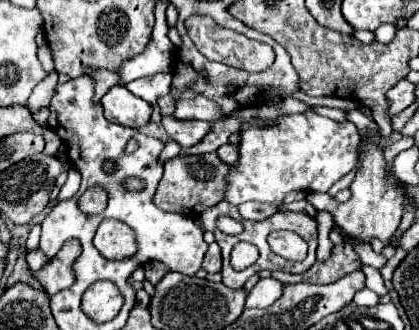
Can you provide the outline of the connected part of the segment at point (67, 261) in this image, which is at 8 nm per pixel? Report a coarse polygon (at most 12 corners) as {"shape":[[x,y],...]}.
{"shape":[[76,238],[30,274],[52,296],[74,284],[72,264],[82,252]]}

